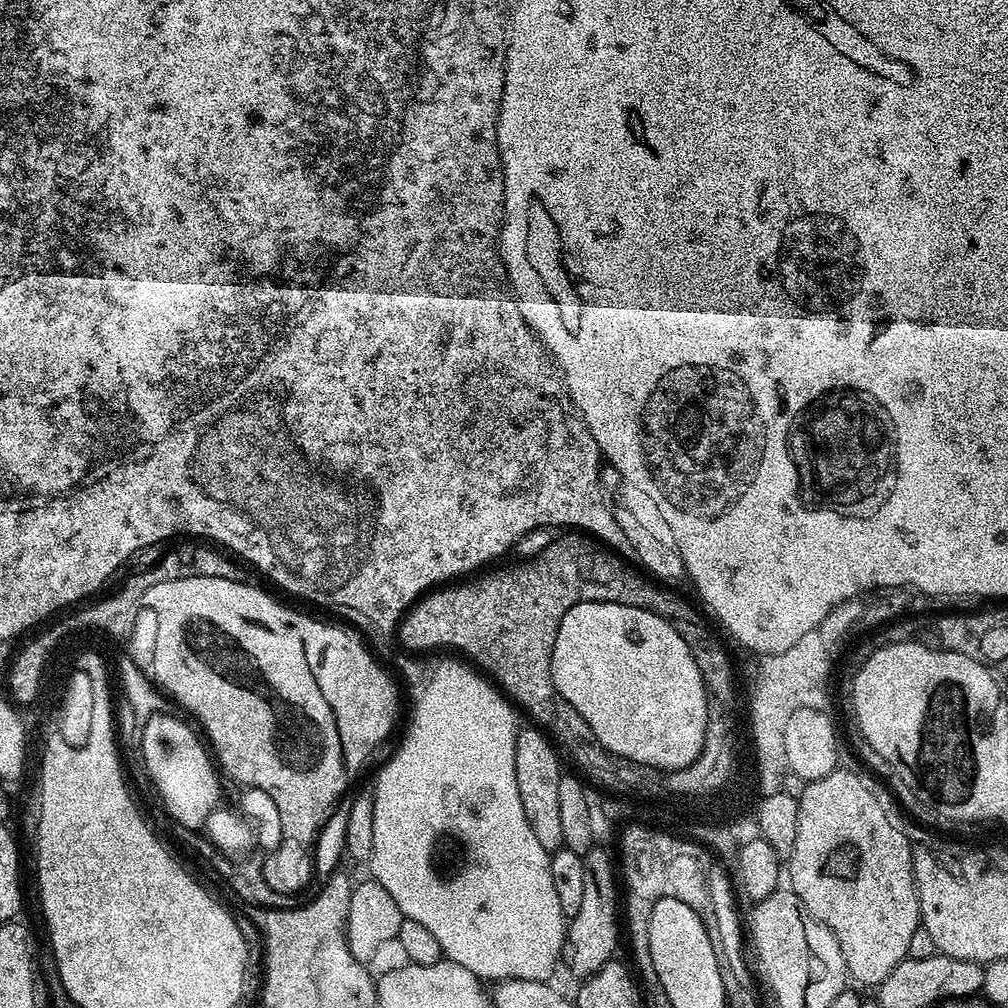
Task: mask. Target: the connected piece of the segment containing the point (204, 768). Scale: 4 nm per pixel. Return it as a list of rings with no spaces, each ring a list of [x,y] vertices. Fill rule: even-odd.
[[[170,715],[151,717],[142,725],[144,733],[140,736],[140,752],[144,755],[144,768],[148,771],[153,786],[160,791],[165,810],[176,819],[175,823],[188,829],[200,830],[205,827],[210,814],[221,807],[221,777],[197,729],[187,719],[179,720],[178,717]]]

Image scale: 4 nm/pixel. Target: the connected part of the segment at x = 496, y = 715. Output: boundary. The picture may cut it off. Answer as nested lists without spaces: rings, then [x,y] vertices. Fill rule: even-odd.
[[[464,664],[438,665],[436,673],[431,677],[432,692],[428,692],[428,696],[418,696],[416,705],[412,708],[412,721],[409,722],[408,729],[405,730],[404,737],[396,748],[396,753],[381,766],[380,773],[376,776],[376,788],[374,787],[372,797],[374,850],[370,861],[371,875],[379,884],[386,886],[390,898],[398,902],[398,910],[406,920],[413,920],[426,926],[426,930],[434,934],[438,946],[442,946],[444,956],[453,960],[458,966],[466,966],[466,970],[479,976],[481,981],[543,980],[548,982],[553,979],[551,976],[556,963],[559,960],[561,963],[566,939],[566,918],[562,914],[558,893],[554,891],[554,878],[550,874],[552,857],[540,845],[534,830],[530,830],[530,822],[526,822],[526,810],[522,810],[522,798],[518,798],[514,754],[518,723],[516,724],[516,716],[512,713],[513,705],[479,671],[476,672],[471,672]]]

